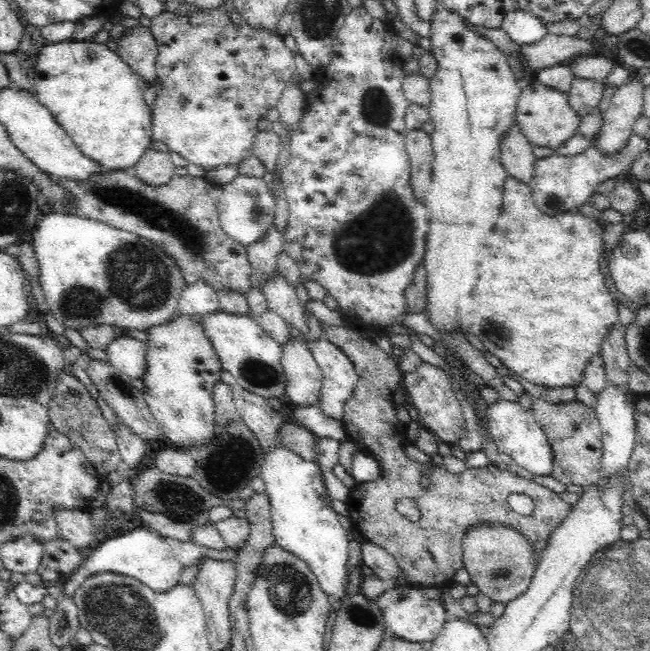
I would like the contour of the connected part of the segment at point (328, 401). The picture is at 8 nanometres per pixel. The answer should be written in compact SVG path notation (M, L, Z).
M324 337L306 343L306 349L317 362L323 377L319 407L324 414L341 421L344 407L353 397L358 383L354 366Z

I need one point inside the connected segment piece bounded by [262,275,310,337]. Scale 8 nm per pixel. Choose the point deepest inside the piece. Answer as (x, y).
(282, 300)

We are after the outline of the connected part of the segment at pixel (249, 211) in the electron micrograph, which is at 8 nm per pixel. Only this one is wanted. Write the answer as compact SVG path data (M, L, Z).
M238 175L233 181L226 183L220 195L218 212L223 231L236 242L246 247L254 245L268 236L274 229L276 216L276 199L272 189L262 178Z

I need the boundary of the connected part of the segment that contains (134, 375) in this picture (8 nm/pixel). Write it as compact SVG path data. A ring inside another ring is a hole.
M119 335L106 353L113 368L133 380L143 380L148 370L148 344L127 335Z

